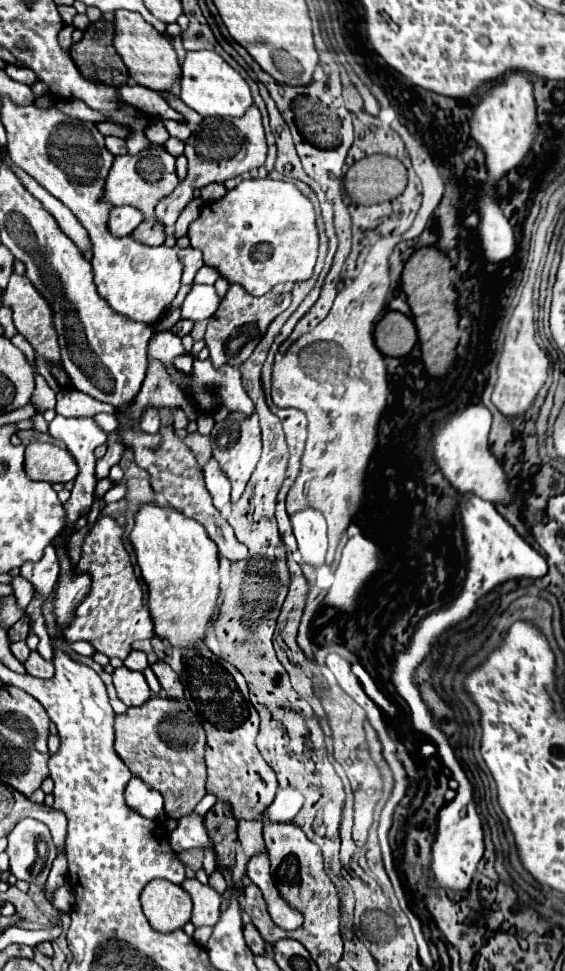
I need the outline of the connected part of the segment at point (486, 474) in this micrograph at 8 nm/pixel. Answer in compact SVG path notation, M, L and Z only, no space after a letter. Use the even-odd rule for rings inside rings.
M478 403L458 409L454 415L450 415L450 419L434 427L434 439L432 439L434 459L442 469L442 473L448 477L448 481L460 493L474 491L486 501L510 503L512 495L508 491L504 469L500 467L500 463L494 459L490 451L490 443L488 443L490 425L492 425L492 413L488 411L486 405Z

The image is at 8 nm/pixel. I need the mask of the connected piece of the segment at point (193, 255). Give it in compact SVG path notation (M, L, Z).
M194 247L180 249L180 251L178 251L178 259L180 259L180 263L184 265L182 285L192 285L196 273L198 273L198 271L202 269L202 265L204 265L204 261L202 261L202 251L198 251L198 249L194 249Z

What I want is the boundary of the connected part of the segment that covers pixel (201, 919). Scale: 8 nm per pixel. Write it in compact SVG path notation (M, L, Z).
M184 879L180 887L188 891L192 897L192 903L194 903L192 923L196 927L216 925L216 921L220 919L222 897L210 885L202 885L198 879Z

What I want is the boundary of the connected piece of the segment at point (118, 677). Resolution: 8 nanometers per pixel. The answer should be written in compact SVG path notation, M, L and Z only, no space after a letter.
M120 667L114 671L114 687L116 687L118 699L128 707L138 707L152 697L152 691L144 675L140 671L130 671L126 667Z

